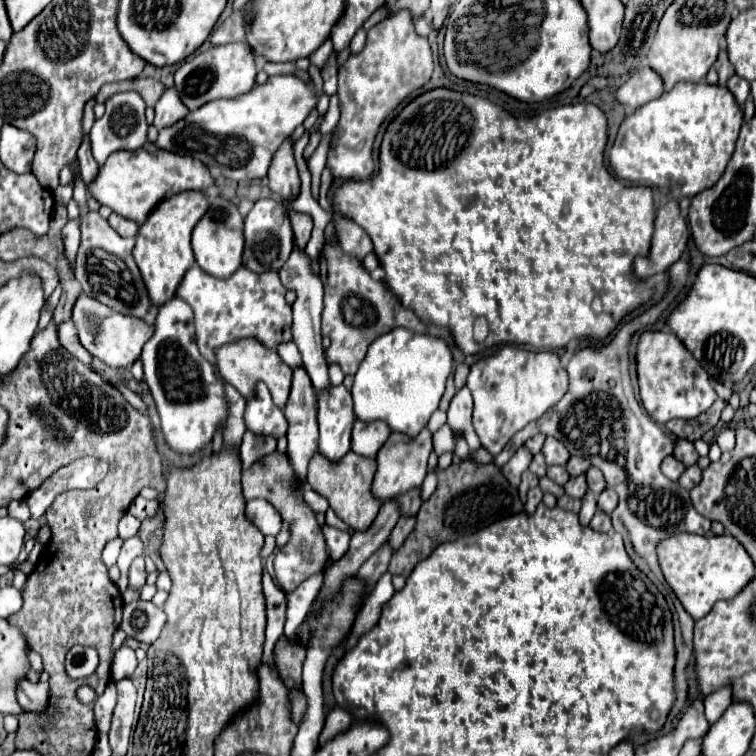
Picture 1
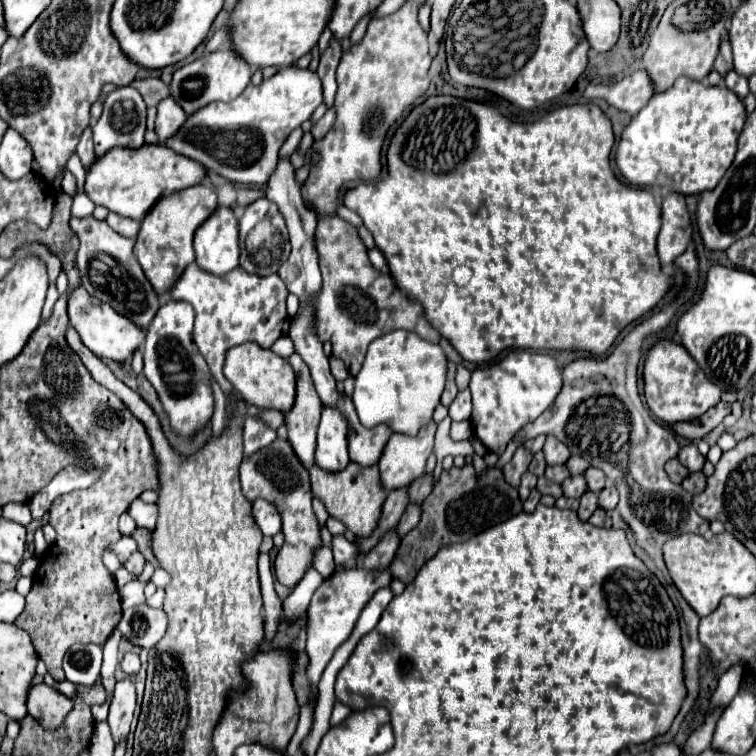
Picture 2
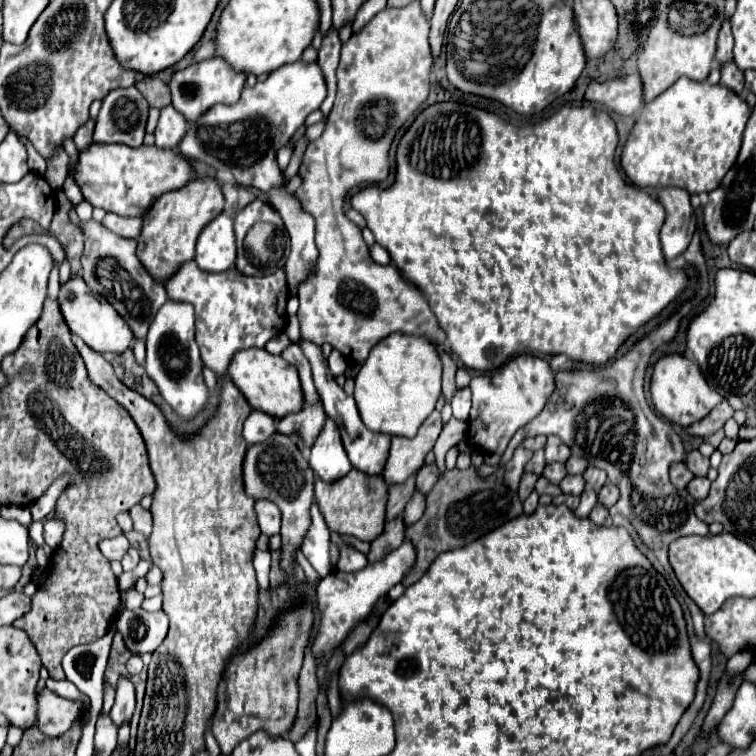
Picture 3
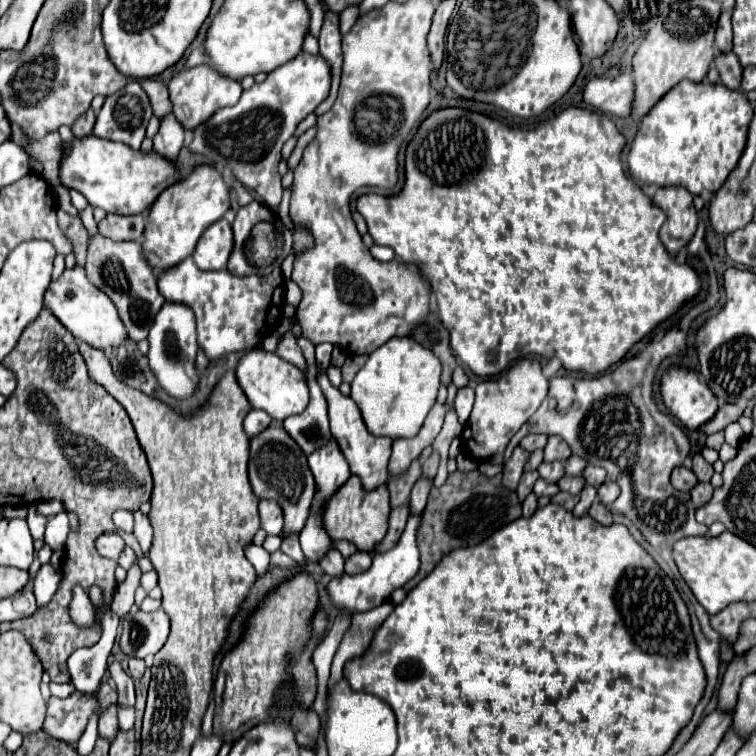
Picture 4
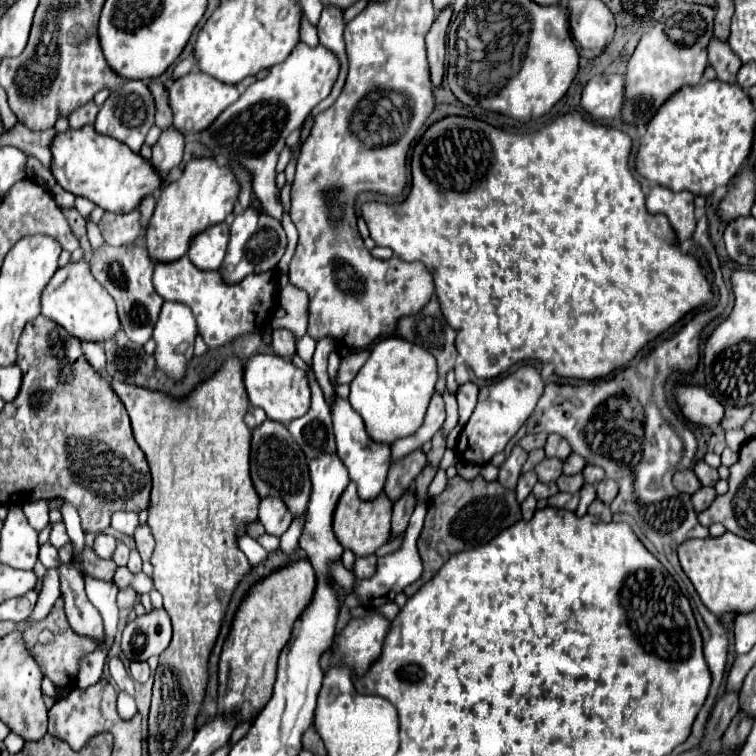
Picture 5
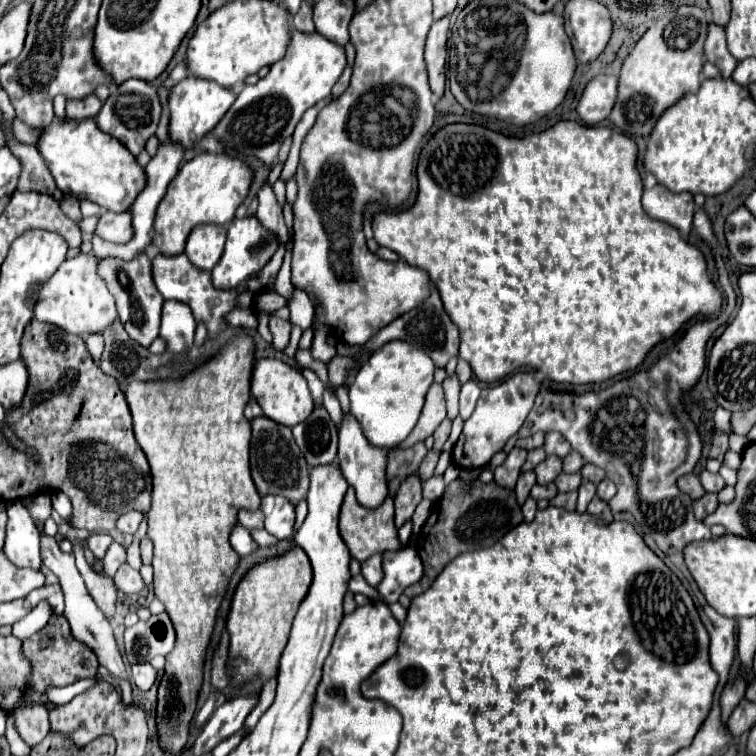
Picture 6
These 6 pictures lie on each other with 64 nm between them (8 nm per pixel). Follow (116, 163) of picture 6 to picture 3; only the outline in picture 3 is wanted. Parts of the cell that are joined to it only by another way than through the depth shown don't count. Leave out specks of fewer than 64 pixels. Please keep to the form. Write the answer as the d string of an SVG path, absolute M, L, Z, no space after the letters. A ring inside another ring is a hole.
M92 144L86 152L80 152L80 162L76 166L76 182L84 198L106 212L120 216L144 216L156 198L162 194L184 188L194 178L192 164L174 150L140 146L128 148L126 144Z

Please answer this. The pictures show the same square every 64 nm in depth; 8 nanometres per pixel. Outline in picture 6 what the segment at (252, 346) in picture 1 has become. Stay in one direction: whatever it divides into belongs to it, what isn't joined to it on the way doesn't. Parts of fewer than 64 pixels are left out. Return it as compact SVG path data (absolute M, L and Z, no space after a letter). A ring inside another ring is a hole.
M260 358L254 362L252 378L250 378L250 392L260 404L260 408L264 410L264 416L284 426L294 426L300 420L306 420L314 408L314 400L308 390L306 378L296 368L276 358Z

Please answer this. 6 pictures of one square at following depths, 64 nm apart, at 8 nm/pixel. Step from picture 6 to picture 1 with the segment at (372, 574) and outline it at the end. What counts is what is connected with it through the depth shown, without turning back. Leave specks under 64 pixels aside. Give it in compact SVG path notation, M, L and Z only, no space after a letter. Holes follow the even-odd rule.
M324 524L324 526L322 526L322 534L324 534L324 538L326 538L330 558L332 558L332 560L336 560L336 558L344 556L344 552L348 550L350 534L348 534L348 532L344 532L344 530L338 530L338 528L334 528L334 526L328 526L328 524Z

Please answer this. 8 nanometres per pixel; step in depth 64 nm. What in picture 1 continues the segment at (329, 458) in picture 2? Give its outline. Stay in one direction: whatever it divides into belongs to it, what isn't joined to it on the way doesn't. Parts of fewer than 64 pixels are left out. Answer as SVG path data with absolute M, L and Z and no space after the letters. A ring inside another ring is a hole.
M344 385L316 390L320 440L318 450L330 460L340 460L350 450L350 434L356 422L352 396Z

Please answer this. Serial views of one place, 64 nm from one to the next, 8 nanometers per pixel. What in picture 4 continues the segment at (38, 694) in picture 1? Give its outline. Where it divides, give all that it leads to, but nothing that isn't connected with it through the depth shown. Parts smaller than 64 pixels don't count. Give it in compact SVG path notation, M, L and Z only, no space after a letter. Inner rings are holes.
M102 682L98 696L88 696L82 692L74 692L72 696L60 700L60 698L50 698L48 700L48 710L46 710L46 720L42 730L58 740L66 740L72 746L76 746L78 738L82 736L88 716L92 710L98 706L104 710L106 706L116 704L116 690L108 686L108 682Z

